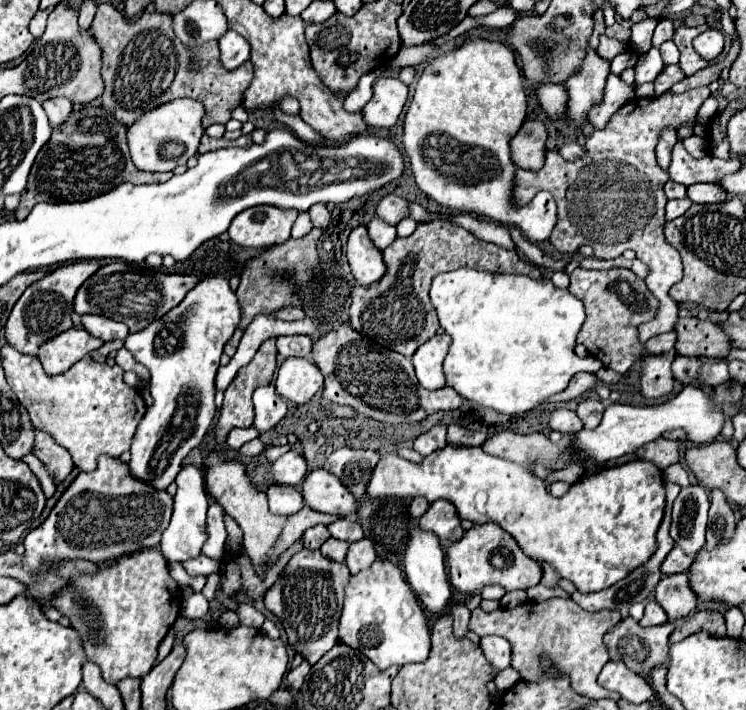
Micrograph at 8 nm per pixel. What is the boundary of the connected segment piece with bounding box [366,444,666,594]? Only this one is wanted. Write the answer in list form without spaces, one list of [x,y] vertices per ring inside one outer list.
[[[446,444],[446,448],[432,452],[420,464],[408,462],[400,458],[396,452],[382,454],[378,466],[374,468],[368,480],[366,498],[380,500],[386,496],[410,498],[410,500],[422,496],[428,502],[442,498],[450,500],[456,506],[462,520],[470,520],[478,526],[494,522],[508,534],[512,534],[518,546],[526,554],[530,554],[530,558],[552,564],[558,570],[558,574],[574,582],[582,594],[600,592],[610,584],[616,584],[654,554],[656,530],[662,522],[666,506],[662,470],[648,460],[634,460],[622,466],[606,468],[590,478],[584,476],[576,484],[572,484],[570,492],[566,492],[562,498],[554,498],[548,492],[546,482],[530,474],[528,468],[502,458],[494,458],[482,452],[482,448],[478,446],[454,446],[454,444]]]

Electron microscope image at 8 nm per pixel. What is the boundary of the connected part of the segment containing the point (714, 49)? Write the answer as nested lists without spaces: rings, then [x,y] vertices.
[[[708,28],[694,38],[694,48],[702,58],[714,60],[724,48],[724,36],[716,28]]]

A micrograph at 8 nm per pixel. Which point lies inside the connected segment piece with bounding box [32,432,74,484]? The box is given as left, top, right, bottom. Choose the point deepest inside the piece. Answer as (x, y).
(57, 459)

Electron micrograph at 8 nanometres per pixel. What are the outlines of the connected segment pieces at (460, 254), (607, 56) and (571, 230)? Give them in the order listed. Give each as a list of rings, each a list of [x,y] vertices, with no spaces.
[[[438,220],[418,222],[414,234],[406,238],[396,238],[388,248],[382,250],[382,254],[388,272],[382,276],[382,280],[370,286],[356,286],[352,290],[350,322],[354,330],[364,334],[366,338],[408,358],[440,328],[436,310],[428,300],[430,282],[436,274],[458,268],[476,268],[494,274],[524,274],[534,280],[542,278],[540,270],[516,252],[490,242],[482,242],[474,238],[468,230]]]
[[[602,36],[602,38],[600,38],[600,46],[598,46],[596,52],[598,52],[598,56],[602,56],[606,62],[612,62],[614,56],[618,56],[618,54],[624,52],[624,44],[622,44],[622,42],[616,42],[616,40],[612,40],[612,38]]]
[[[708,86],[694,88],[682,94],[664,94],[660,98],[634,98],[622,106],[604,130],[594,130],[586,140],[586,156],[576,162],[566,162],[558,152],[546,152],[542,170],[516,172],[516,204],[524,206],[532,194],[548,190],[556,200],[557,223],[549,238],[560,252],[578,252],[580,246],[592,246],[596,258],[618,258],[626,248],[634,250],[638,260],[648,266],[646,286],[660,300],[660,312],[654,320],[642,324],[640,340],[670,332],[678,320],[678,304],[670,300],[668,290],[682,278],[682,262],[678,250],[664,238],[664,184],[668,174],[656,164],[654,148],[664,128],[692,126],[702,102],[710,96]]]

